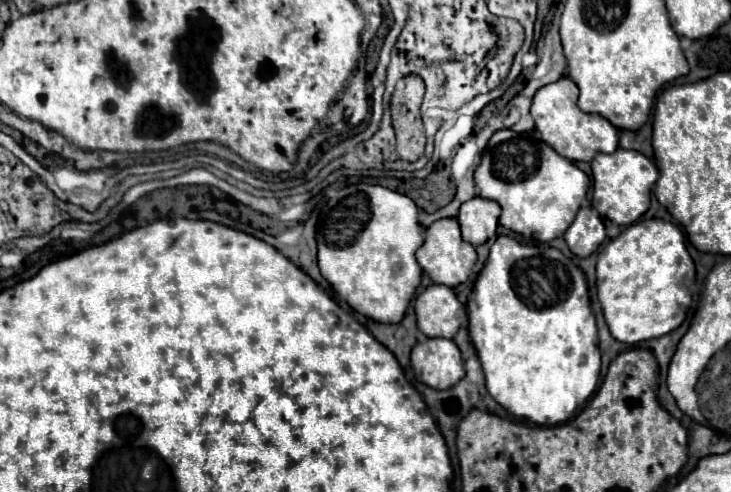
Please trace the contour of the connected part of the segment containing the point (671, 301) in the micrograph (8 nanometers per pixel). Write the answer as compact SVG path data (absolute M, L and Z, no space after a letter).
M644 219L608 241L598 255L596 277L598 301L612 337L634 345L682 325L692 303L688 287L694 283L696 271L680 229L662 219Z

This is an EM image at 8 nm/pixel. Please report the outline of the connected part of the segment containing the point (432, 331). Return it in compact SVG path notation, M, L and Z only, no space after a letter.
M446 285L426 287L414 301L418 329L426 337L452 339L468 321L466 307L456 299L454 291Z

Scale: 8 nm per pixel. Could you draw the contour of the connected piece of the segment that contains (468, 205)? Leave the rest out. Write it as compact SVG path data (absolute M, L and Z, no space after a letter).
M474 197L462 203L458 223L462 227L464 241L472 245L482 245L494 239L498 217L500 217L500 205L496 205L496 201Z

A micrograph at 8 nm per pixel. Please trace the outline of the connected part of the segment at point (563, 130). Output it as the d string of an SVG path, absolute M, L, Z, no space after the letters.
M560 77L556 83L542 87L534 95L530 113L542 141L570 161L592 161L596 153L614 153L618 149L618 129L610 121L604 121L604 117L580 111L576 101L578 89L576 83L568 77Z

